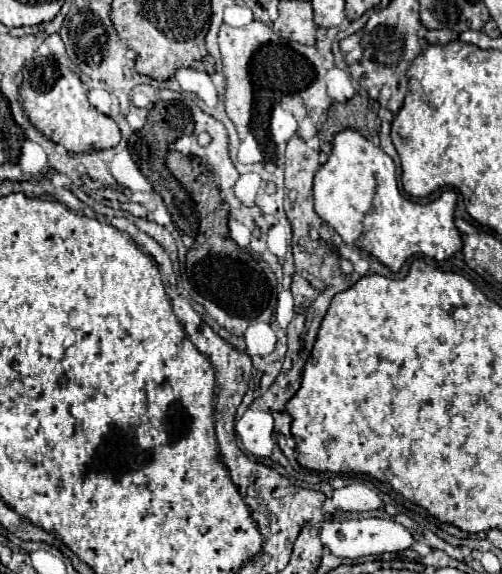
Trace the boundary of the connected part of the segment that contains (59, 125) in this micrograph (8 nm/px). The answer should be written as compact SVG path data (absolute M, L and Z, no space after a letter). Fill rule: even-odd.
M35 57L31 65L23 69L23 83L19 95L33 127L39 129L53 143L63 145L69 153L111 149L121 141L117 123L111 117L99 113L87 101L87 91L77 73L59 65L53 57Z

